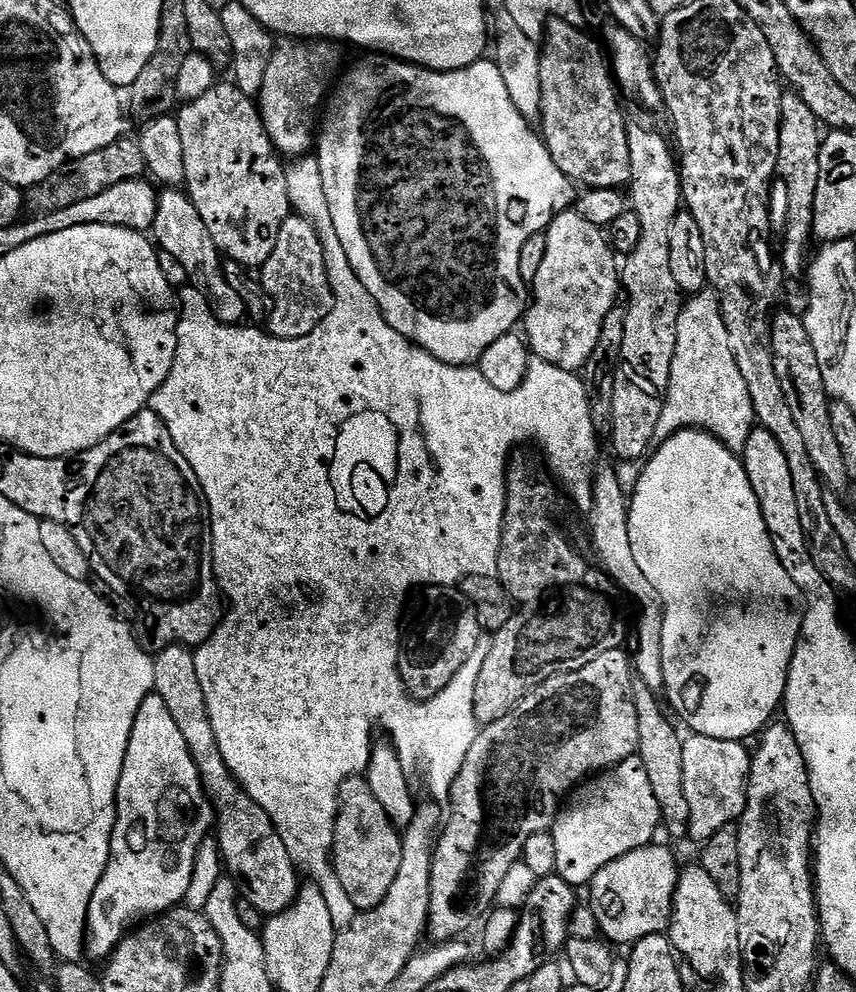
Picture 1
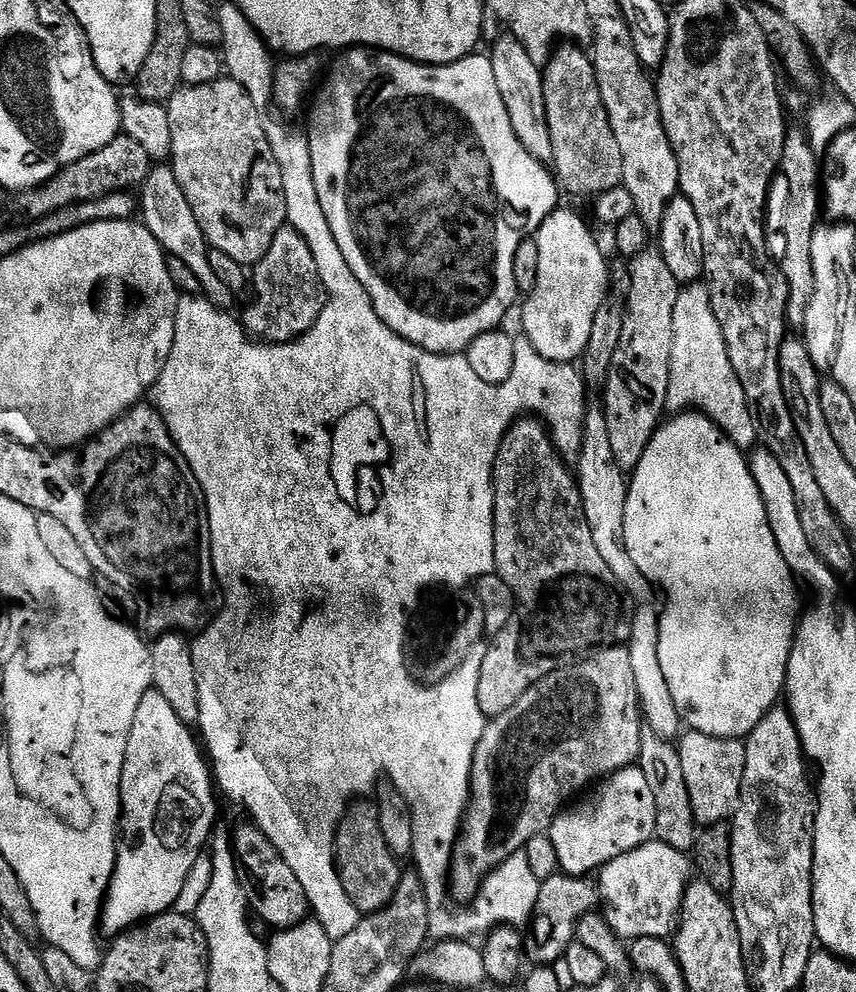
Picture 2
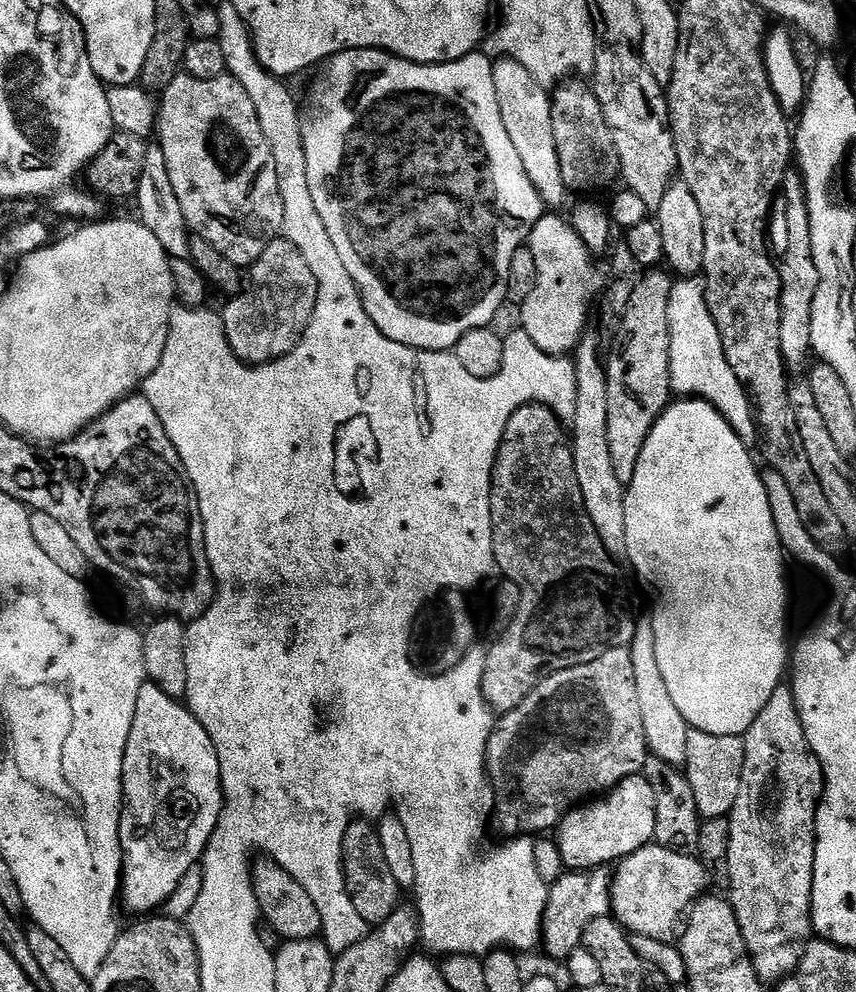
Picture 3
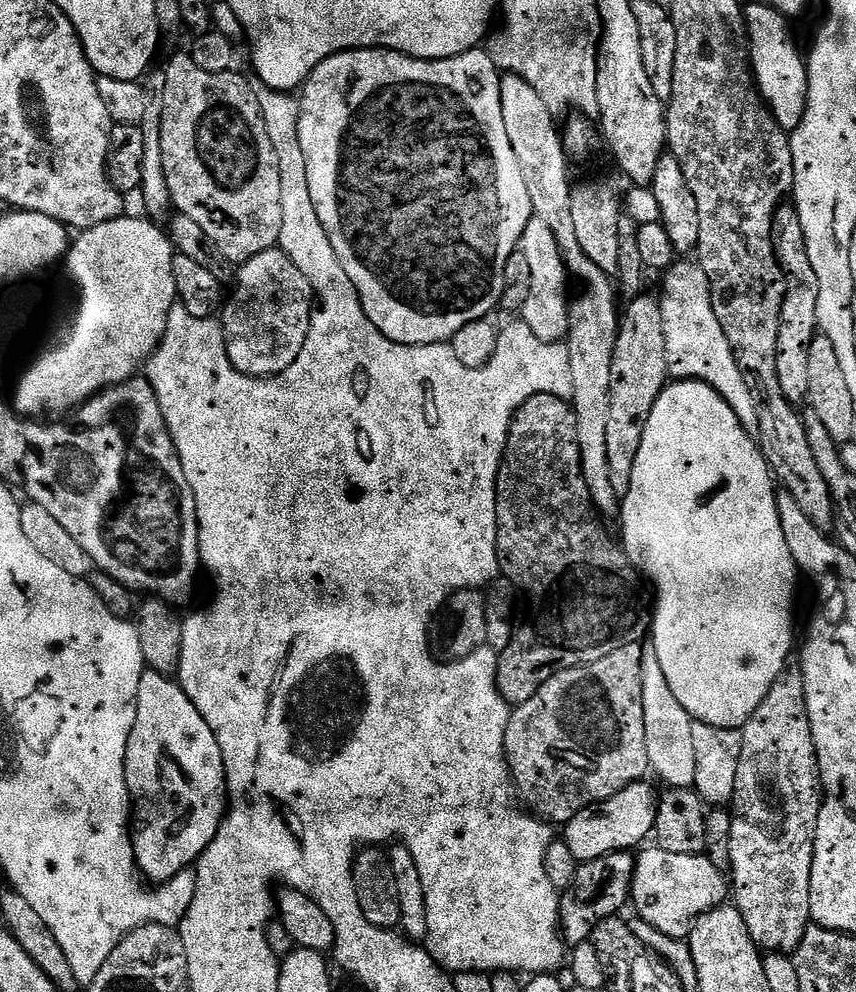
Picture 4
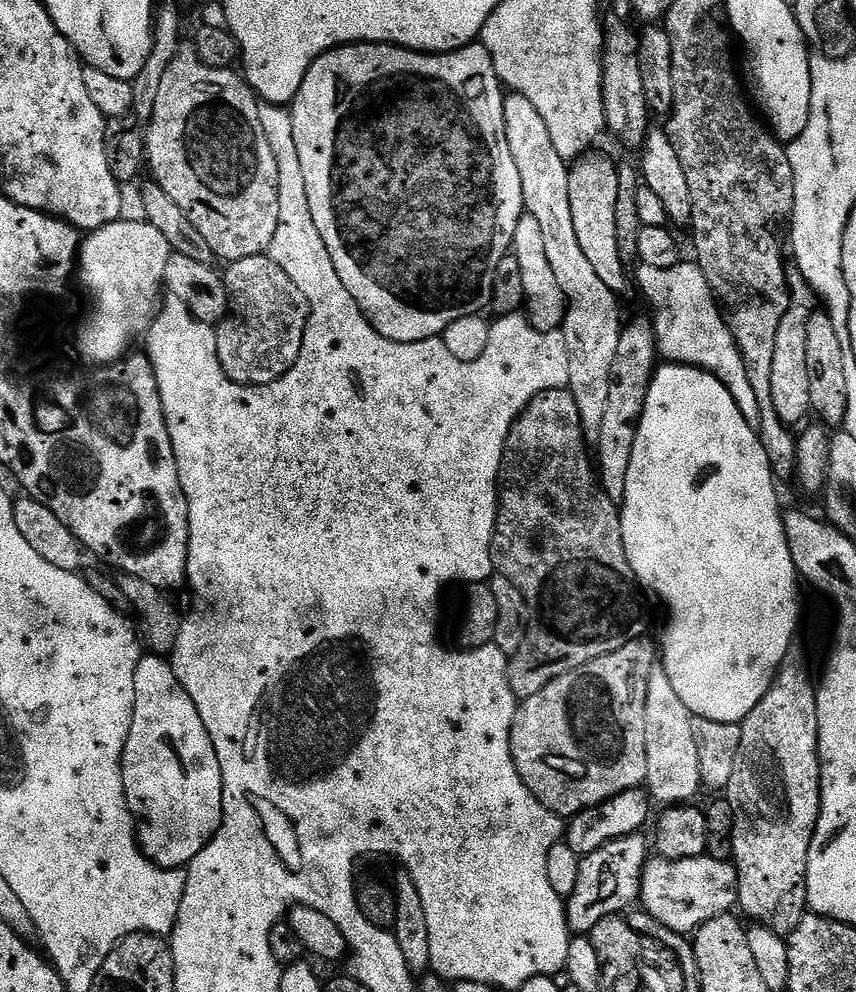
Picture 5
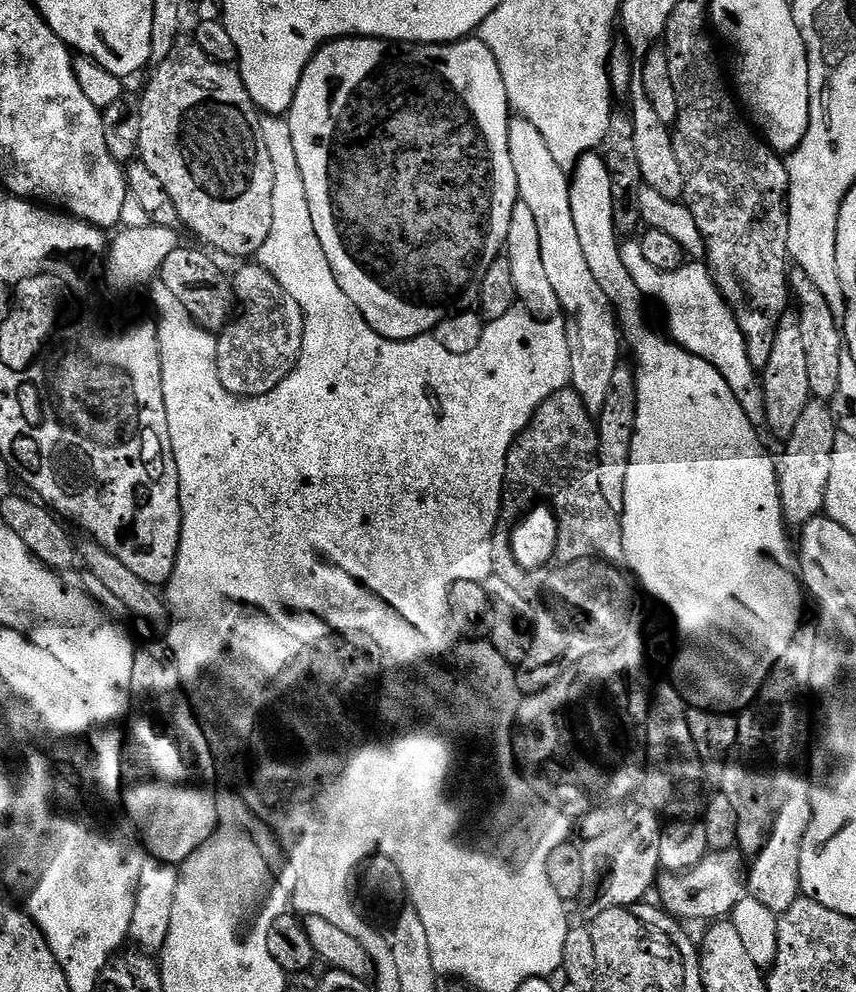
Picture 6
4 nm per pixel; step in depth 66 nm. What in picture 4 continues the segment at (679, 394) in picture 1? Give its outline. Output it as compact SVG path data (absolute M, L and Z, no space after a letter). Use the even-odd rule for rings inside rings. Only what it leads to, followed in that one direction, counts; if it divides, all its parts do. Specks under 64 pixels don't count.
M696 266L685 272L676 271L665 275L669 275L664 280L668 293L662 296L669 373L680 378L704 381L728 403L730 410L734 410L744 429L749 434L755 434L758 430L758 410L754 410L754 398L742 378L740 367L736 365L734 354L726 342L726 334L722 334L722 326L718 326L708 279Z

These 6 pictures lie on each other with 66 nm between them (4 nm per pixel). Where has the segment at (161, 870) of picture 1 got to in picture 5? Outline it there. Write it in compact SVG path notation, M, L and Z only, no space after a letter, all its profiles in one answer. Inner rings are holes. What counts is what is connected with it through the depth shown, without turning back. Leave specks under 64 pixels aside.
M141 655L134 674L134 694L134 718L120 759L128 809L134 817L141 852L161 870L180 870L216 837L216 831L224 821L218 754L214 754L214 742L210 742L210 734L206 734L206 726L202 726L202 718L190 694L186 694L171 663L163 655Z

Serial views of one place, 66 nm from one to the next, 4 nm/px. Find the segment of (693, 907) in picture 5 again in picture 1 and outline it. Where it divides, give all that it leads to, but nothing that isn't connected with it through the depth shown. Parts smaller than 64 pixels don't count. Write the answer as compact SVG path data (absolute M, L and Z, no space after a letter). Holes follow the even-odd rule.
M648 843L610 862L592 878L592 917L598 922L600 936L613 945L631 946L650 934L667 933L672 923L672 903L680 868L675 854L658 843Z

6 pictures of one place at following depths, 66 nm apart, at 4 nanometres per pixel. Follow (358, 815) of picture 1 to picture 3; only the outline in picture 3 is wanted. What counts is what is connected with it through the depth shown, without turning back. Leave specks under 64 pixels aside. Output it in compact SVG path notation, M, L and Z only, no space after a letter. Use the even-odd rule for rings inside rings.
M367 819L353 820L352 825L346 830L344 881L350 894L350 902L354 902L354 910L362 914L369 926L386 922L386 918L390 918L390 914L394 914L394 910L401 907L402 889L398 882L394 882L394 873L390 871L390 865L386 862L377 825Z

